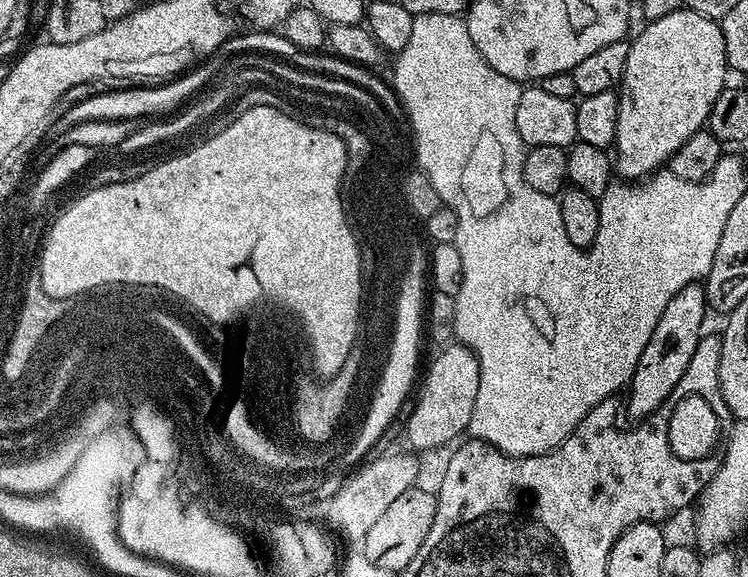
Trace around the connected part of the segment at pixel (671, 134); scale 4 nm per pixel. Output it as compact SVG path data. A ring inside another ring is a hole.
M682 6L678 10L674 10L674 14L665 14L663 18L649 20L643 26L645 28L636 37L634 37L635 35L631 37L628 45L628 57L626 58L626 70L621 75L618 89L620 101L618 102L618 130L616 131L616 142L614 145L616 155L614 168L619 175L621 172L624 175L621 177L628 182L636 182L641 178L651 176L653 172L661 171L667 165L668 161L671 160L672 155L680 149L682 142L686 142L695 132L701 131L707 125L710 110L714 106L718 94L722 94L722 90L726 86L727 80L724 79L730 76L730 69L726 62L726 38L722 38L722 30L720 29L719 23L713 17L703 16L695 12L692 8Z

